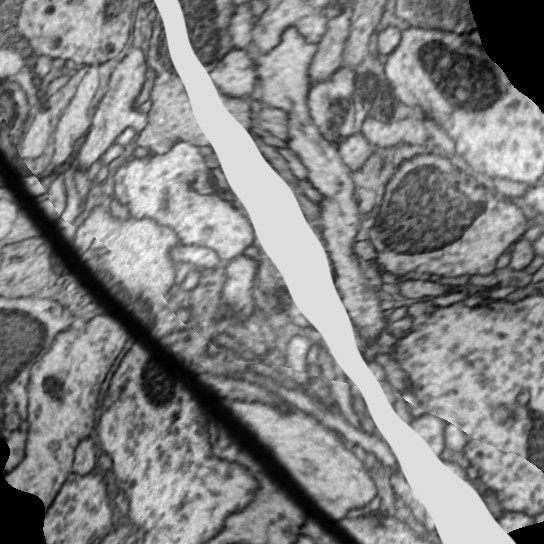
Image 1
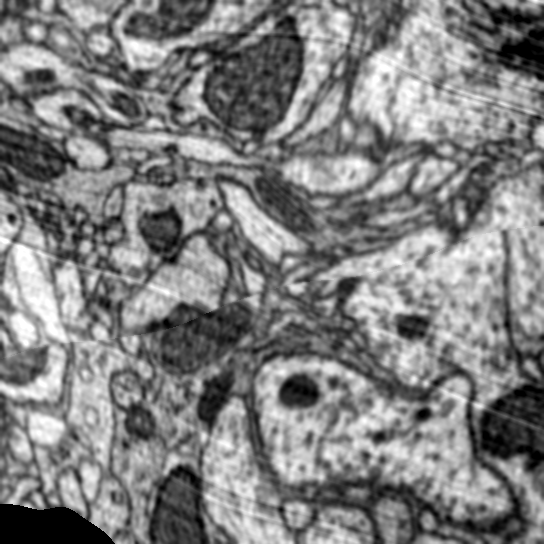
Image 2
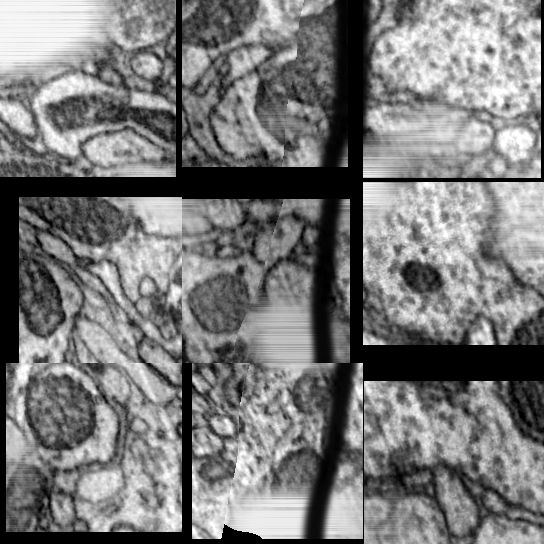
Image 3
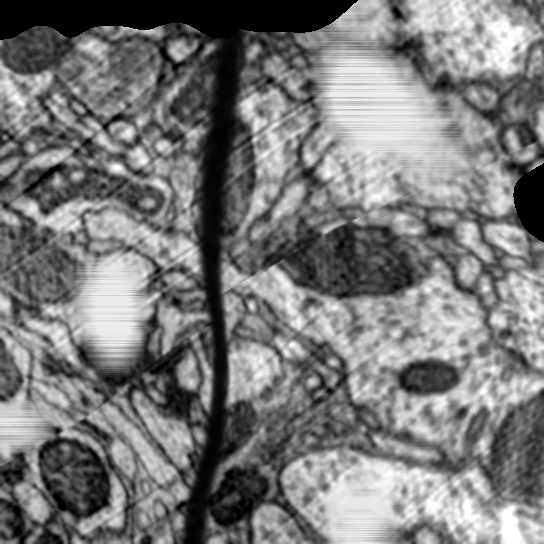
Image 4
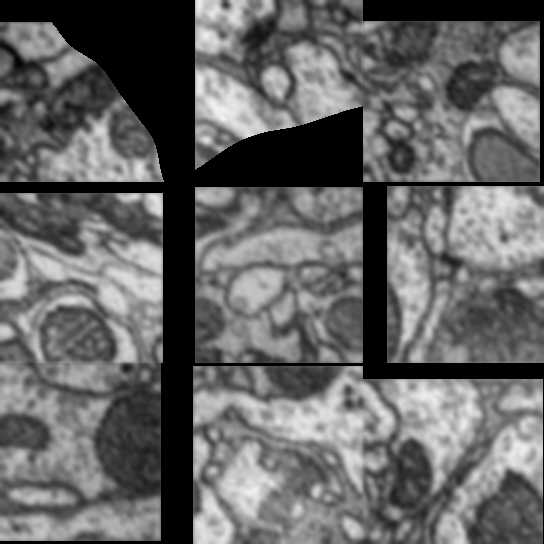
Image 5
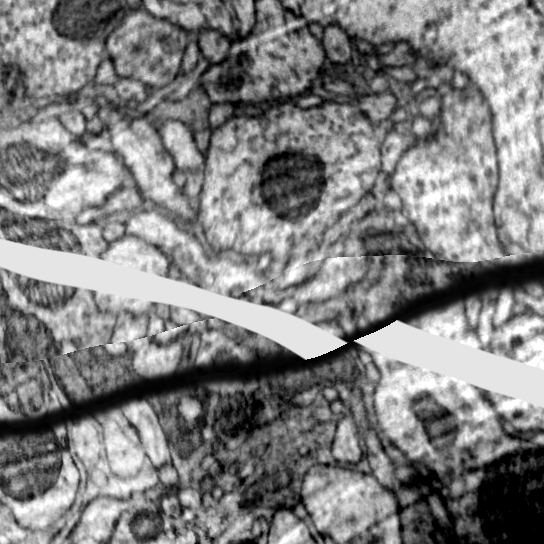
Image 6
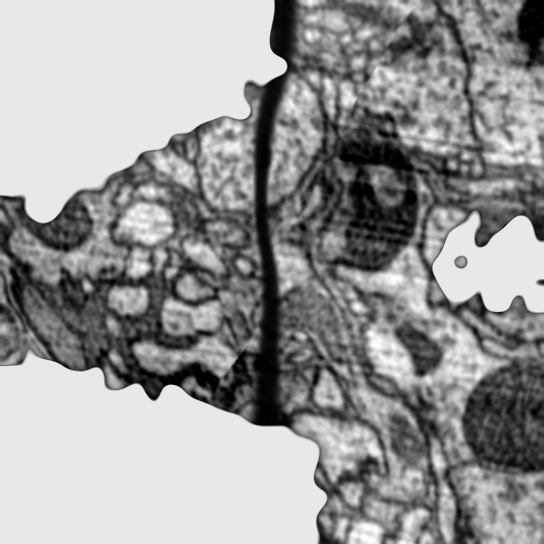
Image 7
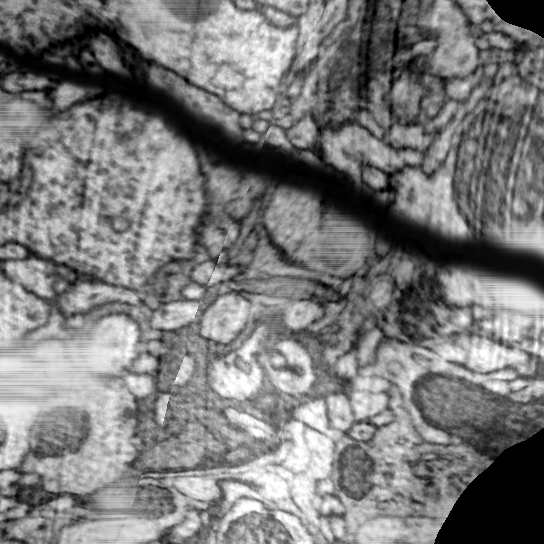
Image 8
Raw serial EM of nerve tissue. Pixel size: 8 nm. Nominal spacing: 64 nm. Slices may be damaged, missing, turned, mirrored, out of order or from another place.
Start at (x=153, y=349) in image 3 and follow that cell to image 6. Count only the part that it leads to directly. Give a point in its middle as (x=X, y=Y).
(x=156, y=446)

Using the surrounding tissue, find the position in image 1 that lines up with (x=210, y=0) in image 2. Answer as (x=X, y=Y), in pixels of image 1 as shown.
(x=481, y=110)

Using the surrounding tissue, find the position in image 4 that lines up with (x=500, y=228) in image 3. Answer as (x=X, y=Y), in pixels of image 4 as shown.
(x=514, y=316)

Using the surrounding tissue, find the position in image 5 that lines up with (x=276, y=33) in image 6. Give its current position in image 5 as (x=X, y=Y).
(x=422, y=402)

